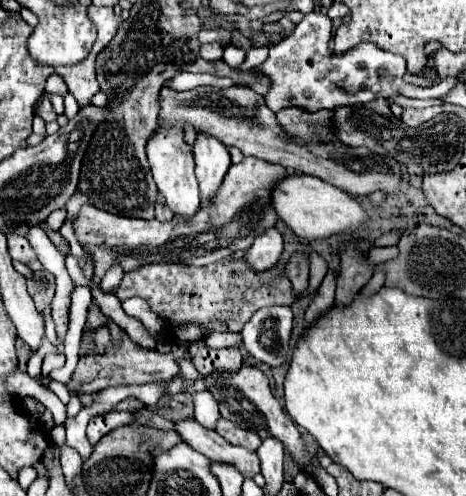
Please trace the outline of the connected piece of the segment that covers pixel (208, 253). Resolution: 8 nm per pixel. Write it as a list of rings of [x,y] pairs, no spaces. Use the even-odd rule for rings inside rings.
[[[245,157],[239,165],[231,165],[231,169],[225,175],[225,181],[217,189],[217,195],[209,201],[209,205],[201,205],[199,211],[193,217],[181,217],[175,215],[171,221],[145,221],[145,219],[133,219],[133,217],[121,217],[113,213],[105,213],[93,205],[81,207],[77,219],[73,221],[75,225],[75,235],[77,241],[89,249],[95,257],[95,281],[101,281],[105,271],[113,265],[113,261],[119,264],[124,273],[133,271],[137,265],[147,265],[147,263],[187,263],[187,265],[209,265],[213,261],[219,261],[223,257],[229,257],[231,253],[239,249],[249,249],[255,241],[257,235],[261,235],[267,227],[273,227],[277,223],[277,213],[271,207],[271,189],[277,181],[281,181],[285,175],[289,175],[281,165],[273,165],[267,161],[261,161],[257,157]]]

